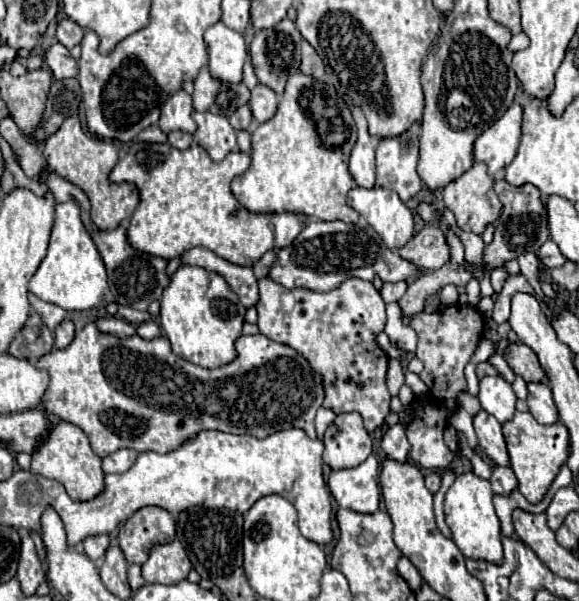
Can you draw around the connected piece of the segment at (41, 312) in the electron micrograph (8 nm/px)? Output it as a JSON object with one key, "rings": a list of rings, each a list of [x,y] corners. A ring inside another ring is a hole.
{"rings":[[[29,297],[29,303],[33,307],[33,311],[43,319],[43,323],[53,331],[65,317],[67,313],[63,309],[59,309],[57,305],[47,305],[45,301],[39,301],[39,297]]]}

